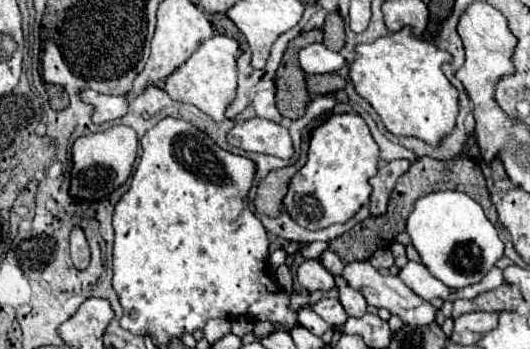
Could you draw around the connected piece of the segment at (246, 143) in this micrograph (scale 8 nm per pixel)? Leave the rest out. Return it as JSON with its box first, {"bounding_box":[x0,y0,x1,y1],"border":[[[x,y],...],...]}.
{"bounding_box":[227,117,293,159],"border":[[[261,117],[237,123],[229,131],[227,141],[233,147],[241,147],[245,151],[255,153],[267,153],[281,159],[289,159],[293,155],[293,141],[289,131],[283,125]]]}

